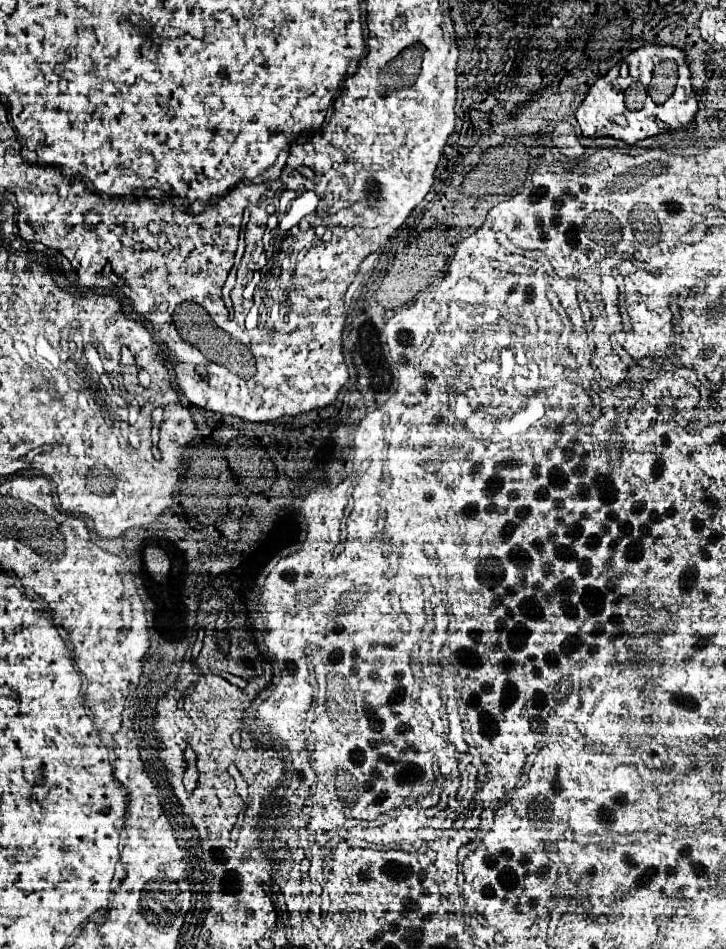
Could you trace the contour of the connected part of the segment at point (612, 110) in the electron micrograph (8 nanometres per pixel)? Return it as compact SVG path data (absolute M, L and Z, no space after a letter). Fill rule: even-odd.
M644 46L636 52L632 52L626 60L616 64L614 68L608 70L606 76L602 76L588 92L584 102L580 104L576 112L576 120L580 124L582 136L588 138L600 138L600 136L612 136L616 140L624 140L626 144L636 144L638 140L658 136L660 132L674 132L674 130L684 130L690 124L694 124L696 116L696 94L690 84L690 70L684 62L684 52L674 48L674 46ZM664 58L682 58L682 74L678 76L678 90L674 96L664 104L664 106L654 106L652 100L646 100L644 108L638 112L626 112L624 108L624 90L632 82L644 82L650 84L652 78L652 68L656 62L662 62Z

